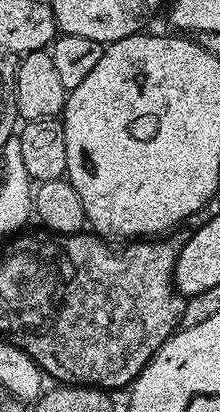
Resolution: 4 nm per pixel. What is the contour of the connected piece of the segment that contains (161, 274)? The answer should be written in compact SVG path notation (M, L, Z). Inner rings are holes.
M175 228L161 238L138 238L113 248L109 239L93 231L69 233L65 237L66 256L74 267L74 281L66 297L65 292L61 297L60 307L52 320L54 329L50 332L50 341L40 341L38 349L32 352L35 360L44 362L45 375L62 386L111 390L133 385L134 379L146 369L146 363L183 323L182 311L187 301L175 289L174 267L178 261L178 249L185 246L189 237L184 230Z

